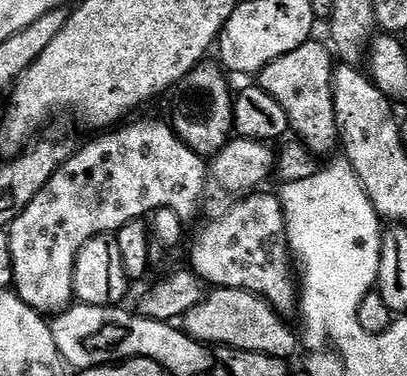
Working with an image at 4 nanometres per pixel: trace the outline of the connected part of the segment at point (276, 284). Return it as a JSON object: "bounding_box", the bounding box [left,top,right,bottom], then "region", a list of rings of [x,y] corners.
{"bounding_box":[191,194,297,310],"region":[[[248,194],[225,216],[220,216],[197,240],[192,248],[191,271],[204,279],[212,288],[241,288],[262,296],[273,308],[285,310],[297,303],[294,284],[288,281],[288,268],[284,264],[272,264],[276,251],[285,239],[284,212],[275,195]]]}

